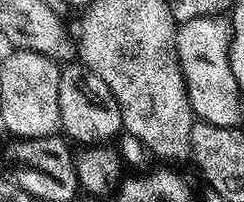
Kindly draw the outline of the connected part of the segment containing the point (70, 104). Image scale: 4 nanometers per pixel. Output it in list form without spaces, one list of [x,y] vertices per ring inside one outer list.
[[[82,64],[64,66],[58,86],[58,106],[61,131],[80,146],[103,145],[123,131],[121,109],[106,82]]]

